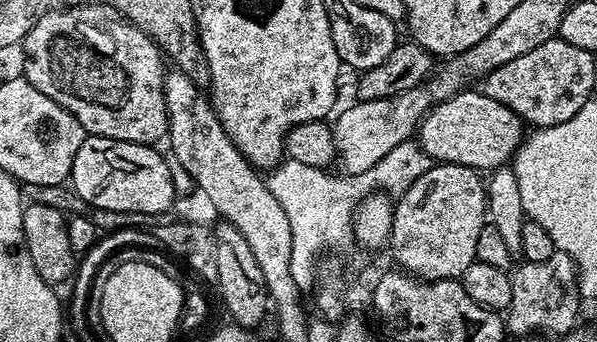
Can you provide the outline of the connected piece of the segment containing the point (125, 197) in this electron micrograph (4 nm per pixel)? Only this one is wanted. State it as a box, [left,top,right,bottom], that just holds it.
[69,134,179,217]

